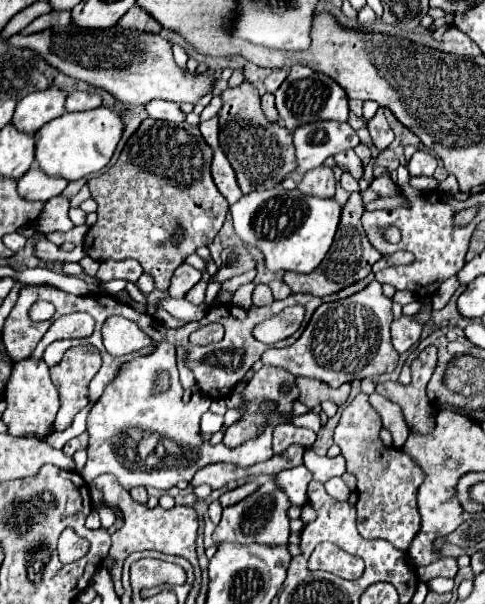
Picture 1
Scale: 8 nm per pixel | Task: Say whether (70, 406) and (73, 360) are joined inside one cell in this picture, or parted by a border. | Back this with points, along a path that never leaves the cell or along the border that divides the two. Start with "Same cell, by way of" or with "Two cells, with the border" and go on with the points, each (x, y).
Same cell, by way of (71, 376)

